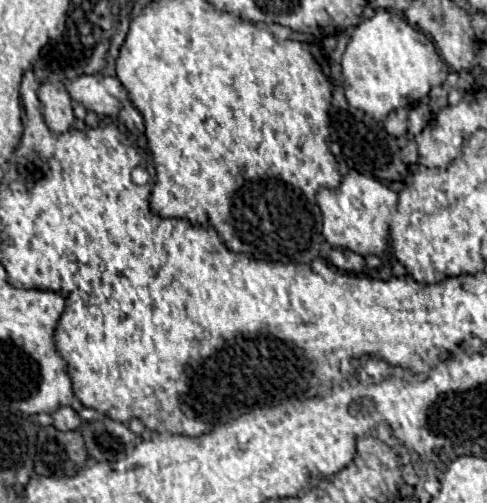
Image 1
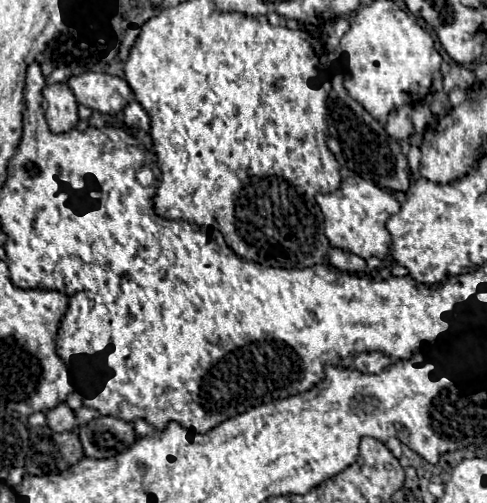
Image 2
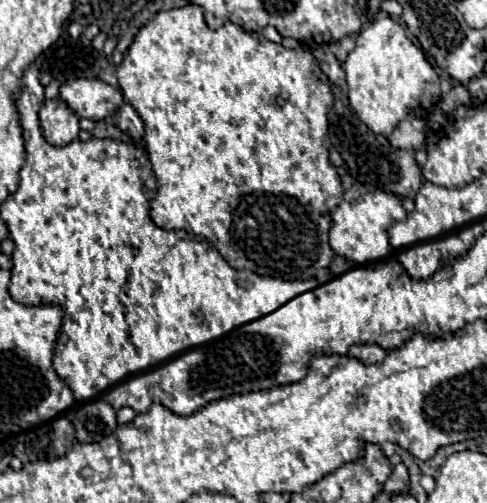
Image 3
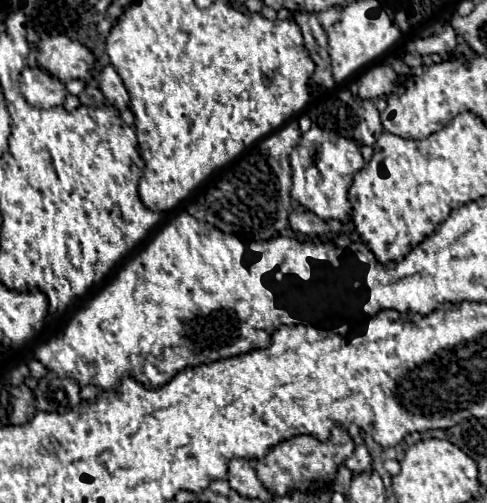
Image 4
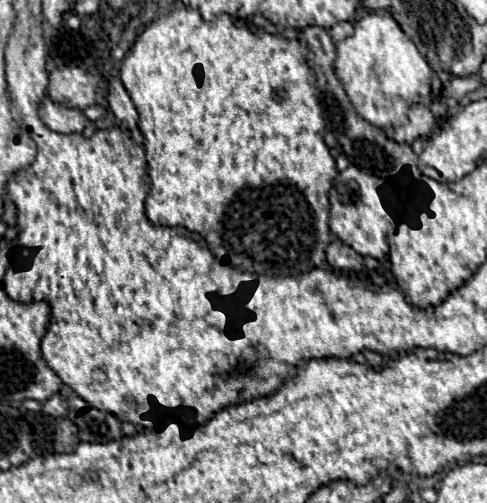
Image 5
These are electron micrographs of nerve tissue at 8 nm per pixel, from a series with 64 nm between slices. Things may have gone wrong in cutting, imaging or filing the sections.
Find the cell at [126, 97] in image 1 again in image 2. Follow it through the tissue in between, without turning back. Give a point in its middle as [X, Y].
[99, 91]

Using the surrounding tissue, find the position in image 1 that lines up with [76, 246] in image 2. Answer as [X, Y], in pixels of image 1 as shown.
[74, 248]

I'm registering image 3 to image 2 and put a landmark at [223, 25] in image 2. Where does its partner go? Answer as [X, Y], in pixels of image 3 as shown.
[218, 32]

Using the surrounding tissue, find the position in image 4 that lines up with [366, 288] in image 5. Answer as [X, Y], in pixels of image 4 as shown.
[330, 253]

